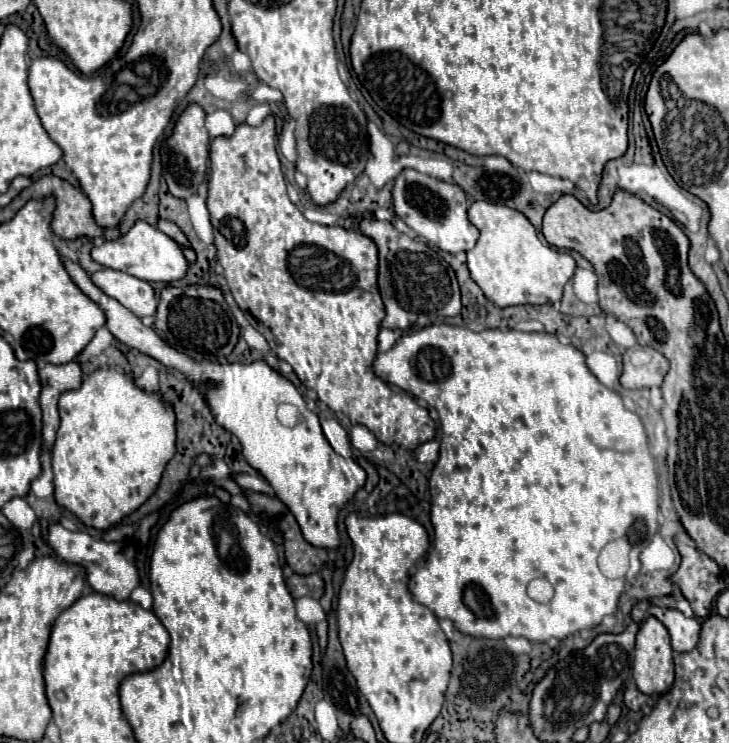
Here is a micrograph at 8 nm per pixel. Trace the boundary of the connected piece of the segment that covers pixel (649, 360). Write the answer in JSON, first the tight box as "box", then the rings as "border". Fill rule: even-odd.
{"box":[621,344,669,390],"border":[[[637,344],[623,354],[621,386],[629,390],[661,386],[667,368],[669,368],[669,360],[661,352]]]}

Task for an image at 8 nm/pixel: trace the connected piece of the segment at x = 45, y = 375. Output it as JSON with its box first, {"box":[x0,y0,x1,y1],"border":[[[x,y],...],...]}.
{"box":[39,362,81,450],"border":[[[67,362],[61,366],[45,364],[39,370],[41,378],[41,396],[39,404],[43,410],[43,446],[41,450],[51,450],[55,442],[55,434],[59,428],[59,414],[57,414],[57,400],[67,390],[77,390],[81,386],[81,368],[77,362]]]}

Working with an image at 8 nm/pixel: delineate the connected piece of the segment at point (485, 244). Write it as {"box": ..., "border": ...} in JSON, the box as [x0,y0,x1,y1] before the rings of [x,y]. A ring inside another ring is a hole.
{"box":[467,202,575,306],"border":[[[473,202],[469,208],[469,220],[477,226],[481,236],[475,248],[467,252],[467,268],[473,282],[495,306],[553,304],[561,300],[563,286],[575,270],[575,260],[569,254],[545,246],[537,238],[533,224],[523,214],[503,204]]]}

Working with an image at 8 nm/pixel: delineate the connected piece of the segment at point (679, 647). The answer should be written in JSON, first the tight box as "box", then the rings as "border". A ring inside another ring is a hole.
{"box":[665,608,701,652],"border":[[[665,608],[665,626],[671,632],[671,642],[675,652],[689,652],[699,642],[701,624],[695,618],[687,618],[677,610]]]}

